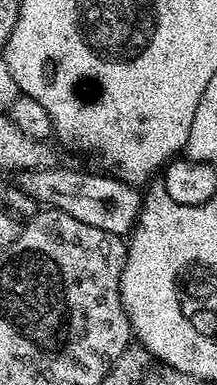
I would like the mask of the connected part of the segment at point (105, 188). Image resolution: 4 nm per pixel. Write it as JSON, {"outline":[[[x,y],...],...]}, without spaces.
{"outline":[[[66,166],[34,168],[18,173],[17,183],[30,200],[44,209],[56,208],[58,212],[69,214],[69,218],[77,218],[77,222],[85,222],[85,226],[97,226],[97,230],[105,230],[116,238],[126,237],[143,208],[143,196],[136,185],[103,175]]]}

